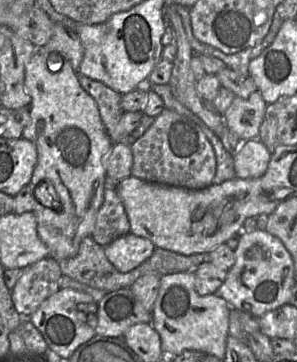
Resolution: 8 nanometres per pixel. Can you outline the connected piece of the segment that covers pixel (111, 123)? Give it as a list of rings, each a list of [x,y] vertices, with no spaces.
[[[78,72],[78,80],[82,88],[95,100],[106,133],[113,144],[128,142],[130,145],[135,141],[129,137],[121,137],[117,134],[117,125],[124,111],[121,108],[122,95],[111,89],[101,81],[91,79]]]

